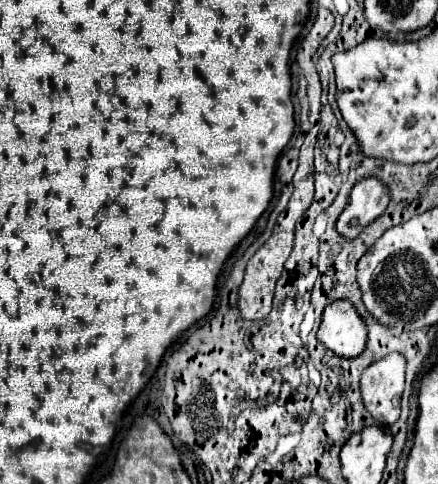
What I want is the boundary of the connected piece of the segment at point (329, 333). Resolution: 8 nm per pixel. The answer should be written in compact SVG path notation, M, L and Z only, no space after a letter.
M335 302L323 312L317 340L341 358L357 358L367 342L367 326L351 302Z

